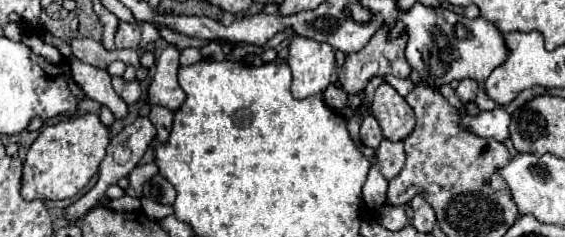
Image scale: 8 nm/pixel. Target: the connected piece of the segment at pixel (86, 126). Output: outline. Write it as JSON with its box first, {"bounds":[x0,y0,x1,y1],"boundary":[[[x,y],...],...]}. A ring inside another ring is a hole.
{"bounds":[21,113,109,201],"boundary":[[[93,113],[71,117],[59,121],[57,125],[43,127],[23,161],[23,175],[21,175],[23,199],[47,201],[47,199],[75,197],[97,173],[99,163],[105,157],[107,145],[109,145],[109,131]]]}

